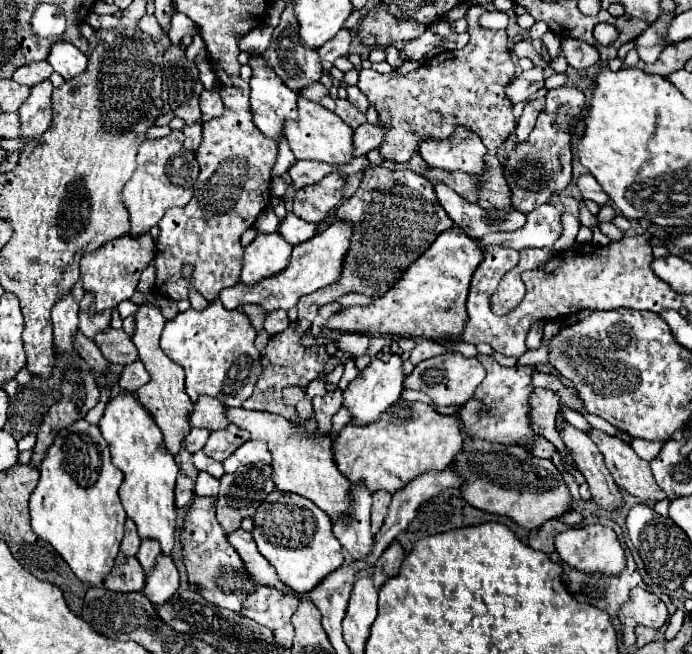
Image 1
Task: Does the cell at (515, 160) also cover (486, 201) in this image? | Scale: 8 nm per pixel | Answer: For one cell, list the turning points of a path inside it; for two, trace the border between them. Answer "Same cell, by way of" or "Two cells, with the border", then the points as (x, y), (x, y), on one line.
Two cells, with the border (503, 164), (504, 177), (507, 179), (507, 184), (511, 191), (511, 206), (513, 207), (513, 210)

